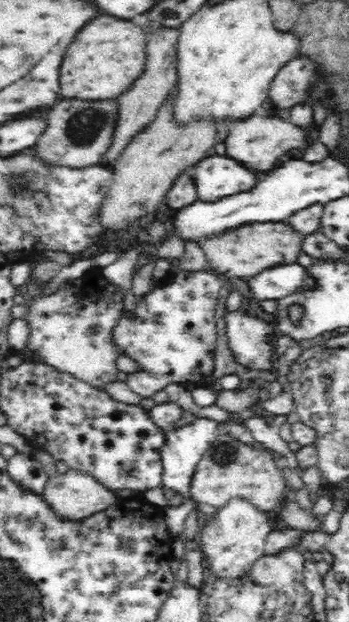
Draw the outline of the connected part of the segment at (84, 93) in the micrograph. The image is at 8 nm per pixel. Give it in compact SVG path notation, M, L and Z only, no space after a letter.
M115 17L91 19L75 35L75 41L67 47L65 61L61 65L63 95L69 99L75 97L83 101L117 99L145 71L145 61L147 61L145 47L147 47L145 31L137 27L133 21L121 21Z

